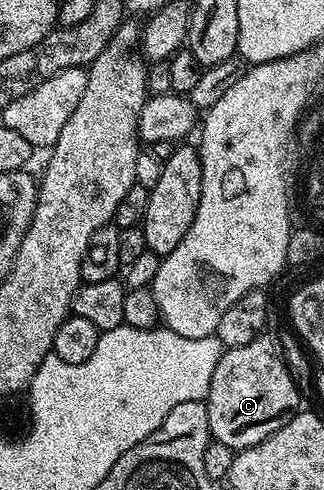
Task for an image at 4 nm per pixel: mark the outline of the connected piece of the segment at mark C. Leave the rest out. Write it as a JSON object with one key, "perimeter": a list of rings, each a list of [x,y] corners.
{"perimeter":[[[269,335],[257,336],[248,346],[236,346],[223,351],[220,362],[216,362],[216,370],[212,374],[210,389],[205,398],[206,409],[208,410],[208,426],[213,439],[224,442],[224,446],[241,450],[251,448],[264,438],[268,438],[280,426],[284,426],[287,420],[299,411],[298,384],[290,373],[288,365],[282,361],[282,352],[274,340],[269,340]]]}

